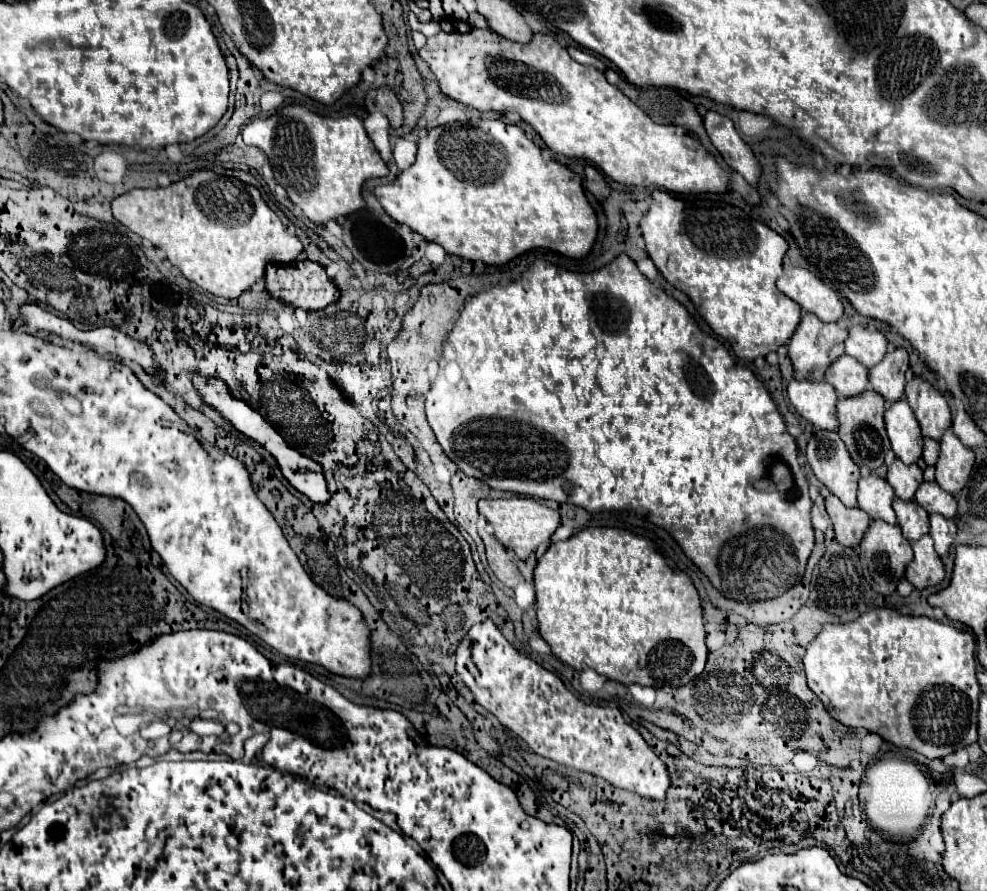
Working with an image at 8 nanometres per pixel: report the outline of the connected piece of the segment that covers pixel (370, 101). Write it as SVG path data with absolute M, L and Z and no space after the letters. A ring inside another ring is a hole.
M382 87L382 89L370 89L368 95L366 95L366 107L368 111L380 111L388 117L390 121L390 127L398 129L402 127L402 121L404 121L404 115L402 115L402 105L398 101L398 97Z

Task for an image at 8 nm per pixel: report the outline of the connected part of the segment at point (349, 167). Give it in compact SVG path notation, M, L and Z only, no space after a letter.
M288 105L278 109L268 119L252 119L252 123L244 127L242 137L246 145L254 145L266 153L270 167L274 171L274 179L286 189L290 201L304 211L304 217L308 217L312 223L320 227L324 227L328 221L336 221L338 217L364 209L366 207L362 197L364 181L388 175L386 163L382 161L380 153L376 151L370 137L366 135L362 121L356 115L338 117L338 119L320 117L308 111L306 107Z

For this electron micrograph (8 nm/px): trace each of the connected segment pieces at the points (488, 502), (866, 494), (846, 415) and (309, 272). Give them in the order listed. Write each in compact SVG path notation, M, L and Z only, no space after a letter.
M482 499L478 503L478 511L494 527L494 537L498 539L498 543L506 549L514 549L520 559L526 559L530 553L534 553L540 543L550 541L552 533L560 525L560 515L534 499Z
M862 477L858 487L858 507L868 513L870 519L882 519L886 523L896 523L896 513L892 509L894 491L886 479Z
M870 389L864 391L862 395L838 401L838 417L840 417L838 435L844 441L850 457L866 473L884 465L884 455L886 455L886 451L890 451L890 441L888 441L888 435L884 429L884 411L886 411L884 397Z
M296 261L290 265L268 265L266 267L266 291L274 299L300 307L304 311L318 311L338 301L338 287L328 279L324 267L314 261Z

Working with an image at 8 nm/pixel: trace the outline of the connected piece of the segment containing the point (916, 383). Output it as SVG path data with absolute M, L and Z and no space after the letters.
M914 377L914 381L906 383L906 401L910 403L920 427L922 435L930 439L940 439L944 431L952 425L950 407L946 399L924 379Z

